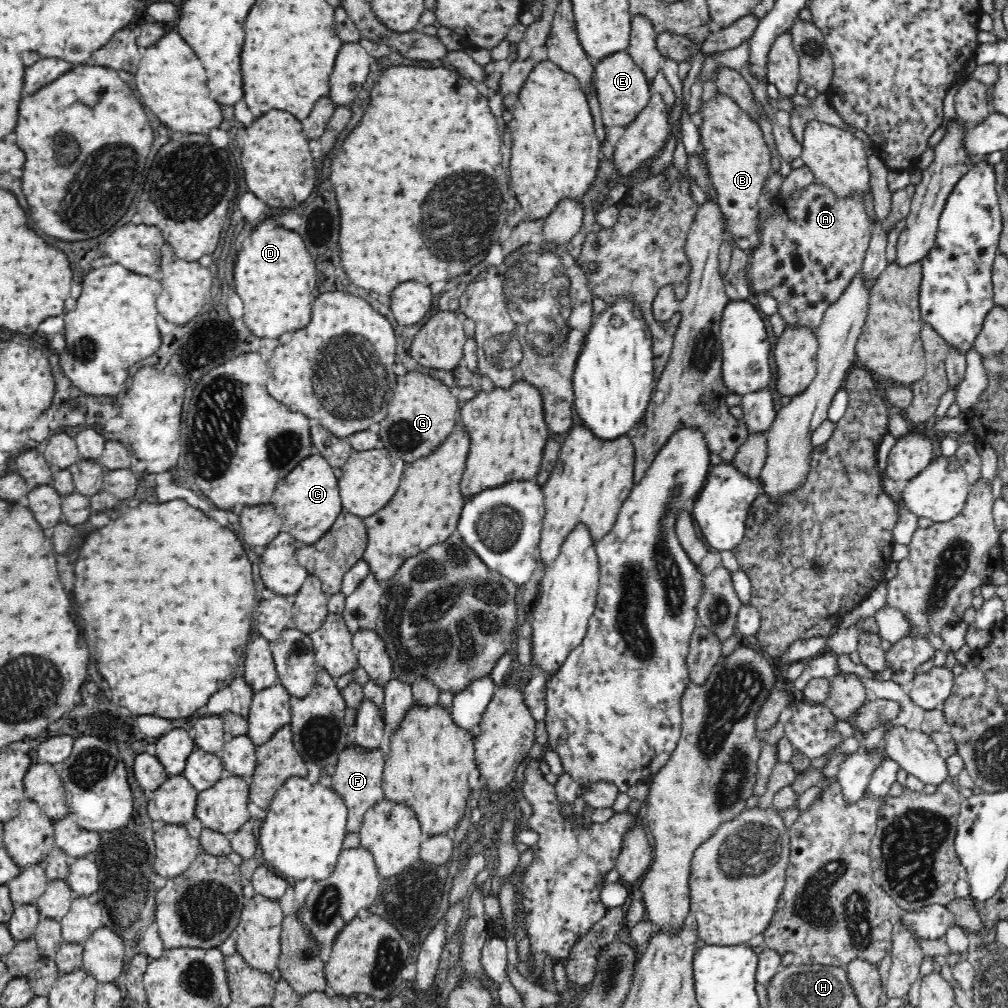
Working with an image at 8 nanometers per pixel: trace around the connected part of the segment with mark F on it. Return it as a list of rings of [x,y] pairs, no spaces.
[[[348,744],[339,755],[336,766],[331,769],[331,789],[341,796],[348,809],[347,833],[359,832],[366,811],[369,811],[374,804],[384,800],[382,778],[386,760],[384,752],[378,748],[376,750],[364,750],[355,744]]]

